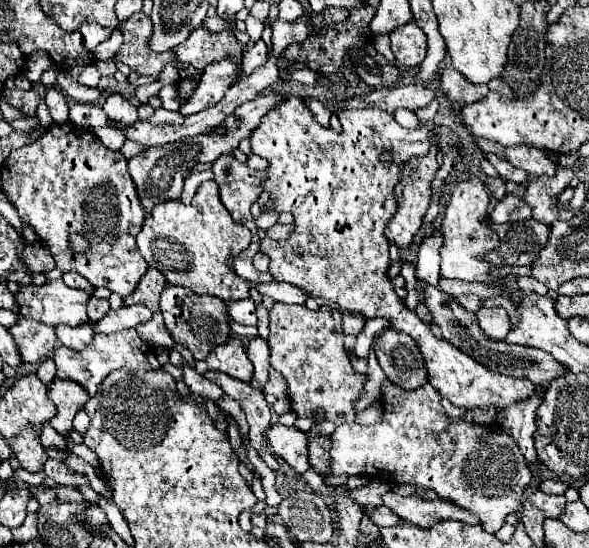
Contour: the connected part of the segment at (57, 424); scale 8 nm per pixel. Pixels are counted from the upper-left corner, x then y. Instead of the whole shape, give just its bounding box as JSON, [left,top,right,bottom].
[49,381,89,435]

